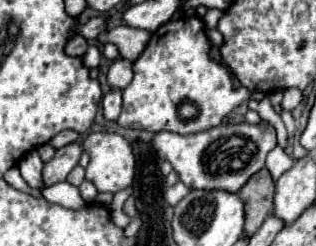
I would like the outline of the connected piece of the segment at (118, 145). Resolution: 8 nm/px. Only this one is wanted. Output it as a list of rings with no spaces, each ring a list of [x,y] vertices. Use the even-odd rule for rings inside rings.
[[[89,133],[83,141],[83,151],[89,155],[85,175],[99,191],[117,193],[133,183],[135,157],[121,135]]]

